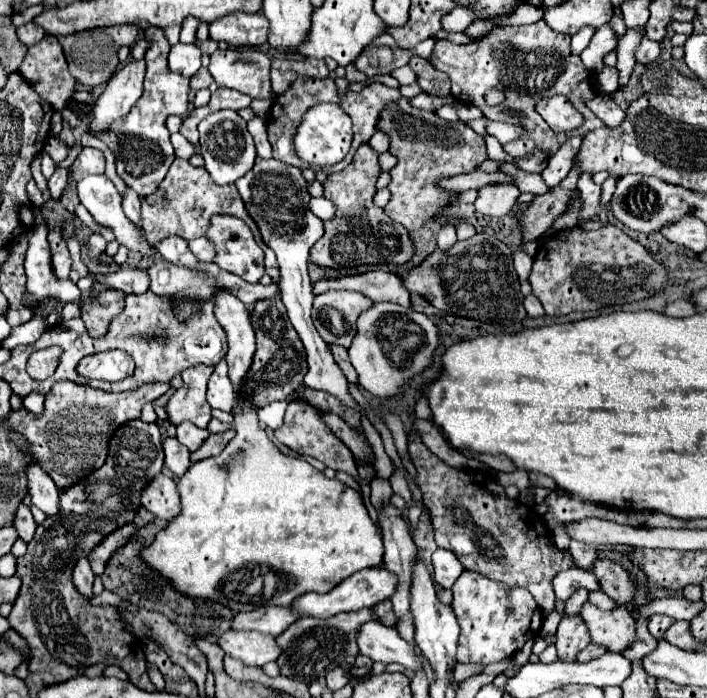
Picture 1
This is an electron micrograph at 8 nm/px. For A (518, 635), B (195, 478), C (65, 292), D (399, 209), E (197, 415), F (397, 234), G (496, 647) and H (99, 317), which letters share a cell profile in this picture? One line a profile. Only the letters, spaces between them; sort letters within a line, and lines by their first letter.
A G
B
C
D
E
F
H

